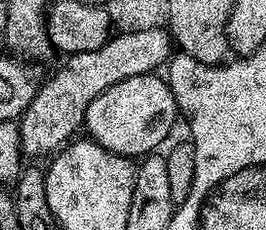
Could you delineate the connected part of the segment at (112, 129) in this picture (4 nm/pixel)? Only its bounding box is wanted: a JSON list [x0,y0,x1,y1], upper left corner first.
[83,74,178,158]

